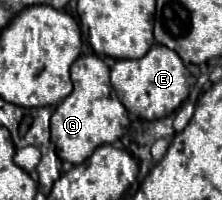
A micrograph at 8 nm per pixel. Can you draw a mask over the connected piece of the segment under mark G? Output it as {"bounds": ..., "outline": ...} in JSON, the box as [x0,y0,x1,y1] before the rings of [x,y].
{"bounds":[51,54,130,164],"outline":[[[96,54],[80,56],[70,68],[70,76],[74,90],[58,104],[52,114],[51,139],[56,144],[56,154],[60,160],[82,164],[90,156],[90,152],[94,152],[94,148],[116,142],[126,132],[130,120],[124,120],[126,108],[122,106],[110,84],[110,68],[102,58],[98,58]]]}

